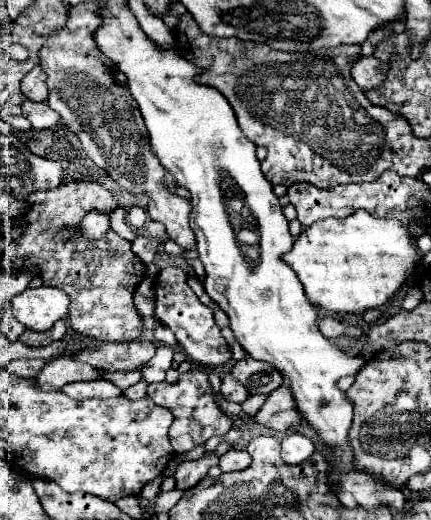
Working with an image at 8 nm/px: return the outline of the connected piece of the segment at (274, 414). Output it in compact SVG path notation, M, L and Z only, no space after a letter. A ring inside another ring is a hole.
M281 384L277 392L271 392L263 408L257 412L255 420L263 426L275 428L275 430L289 430L291 426L297 426L301 422L301 412L297 412L297 406L293 404L293 392L289 392L287 384Z

